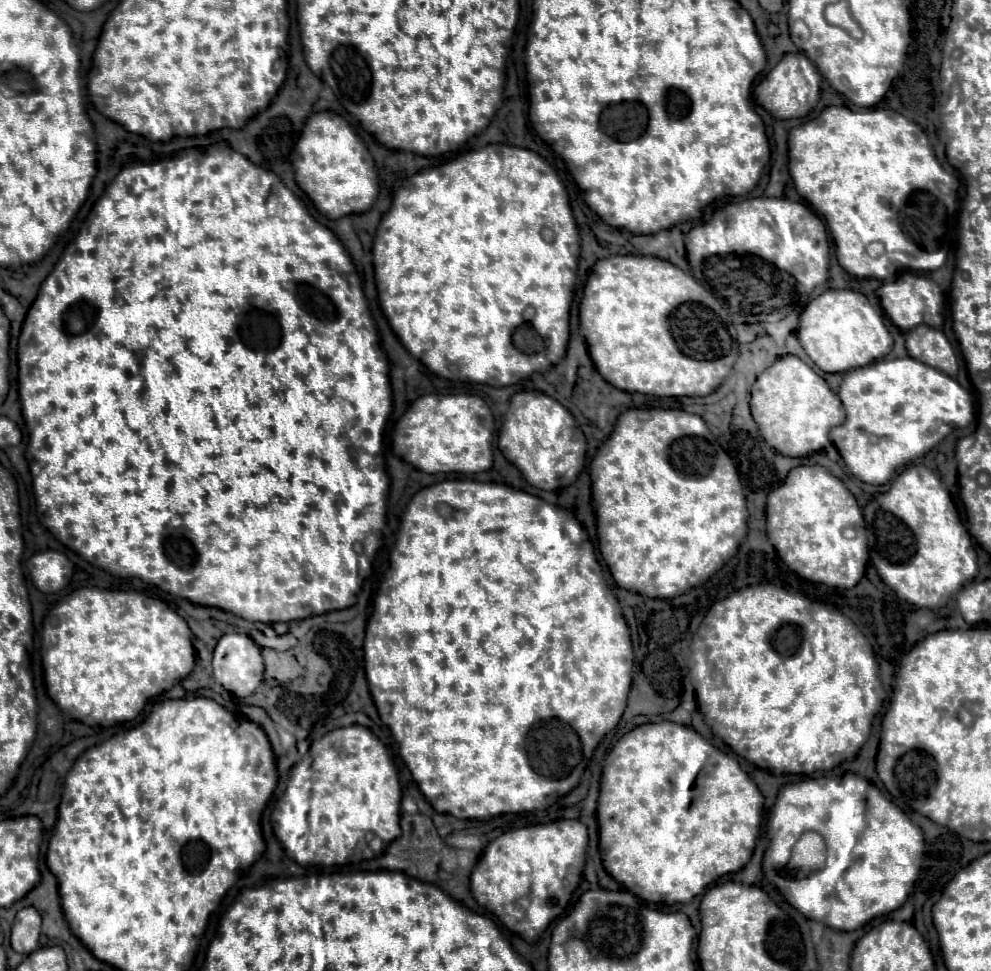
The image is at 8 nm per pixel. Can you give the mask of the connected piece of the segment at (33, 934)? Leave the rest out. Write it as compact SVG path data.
M24 907L16 913L16 919L12 923L12 935L10 935L10 945L18 953L32 953L38 949L38 939L40 939L40 913L34 907Z

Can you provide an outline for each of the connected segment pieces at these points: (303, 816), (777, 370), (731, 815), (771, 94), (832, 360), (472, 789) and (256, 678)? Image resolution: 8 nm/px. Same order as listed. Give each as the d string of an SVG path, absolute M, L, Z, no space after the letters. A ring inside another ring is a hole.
M362 725L334 729L326 733L322 739L313 741L308 753L291 770L281 776L281 781L284 792L274 806L271 823L285 852L300 865L342 866L358 859L368 859L376 855L374 851L370 851L368 841L380 837L388 845L390 841L402 835L398 773L388 757L386 747L370 729Z
M796 355L774 361L752 387L752 417L764 441L782 455L804 457L830 443L830 429L844 423L844 407L828 383Z
M662 721L662 723L646 723L640 725L636 729L632 729L630 733L626 733L616 745L614 749L608 753L606 757L606 765L604 765L604 773L602 773L602 781L600 781L600 797L598 797L598 823L600 823L600 855L602 855L602 863L606 867L606 871L618 881L622 883L628 891L632 891L634 895L638 895L640 899L648 901L648 903L666 903L666 905L674 905L674 903L688 903L692 901L696 895L704 893L706 887L717 881L726 873L736 873L740 871L752 857L754 845L756 845L756 837L761 829L761 819L763 812L763 796L753 779L738 765L736 759L714 747L709 740L676 723L670 721Z
M788 53L782 61L754 87L754 99L770 111L776 119L796 119L810 111L808 105L810 85L798 67L798 55Z
M830 289L812 299L800 315L798 339L808 357L824 373L842 373L864 367L892 351L892 335L882 323L882 313L852 289Z
M469 478L445 480L424 487L412 497L402 517L390 565L374 600L365 635L364 670L380 719L390 727L400 747L400 757L424 797L436 811L450 813L458 819L486 819L502 813L540 811L550 807L558 797L570 793L578 785L600 739L618 725L632 683L634 653L630 631L618 599L602 577L594 547L574 511L560 507L558 513L556 505L502 483L480 483ZM578 619L582 619L580 647L576 643Z
M244 633L222 635L212 659L216 681L236 697L248 697L262 681L260 647Z

